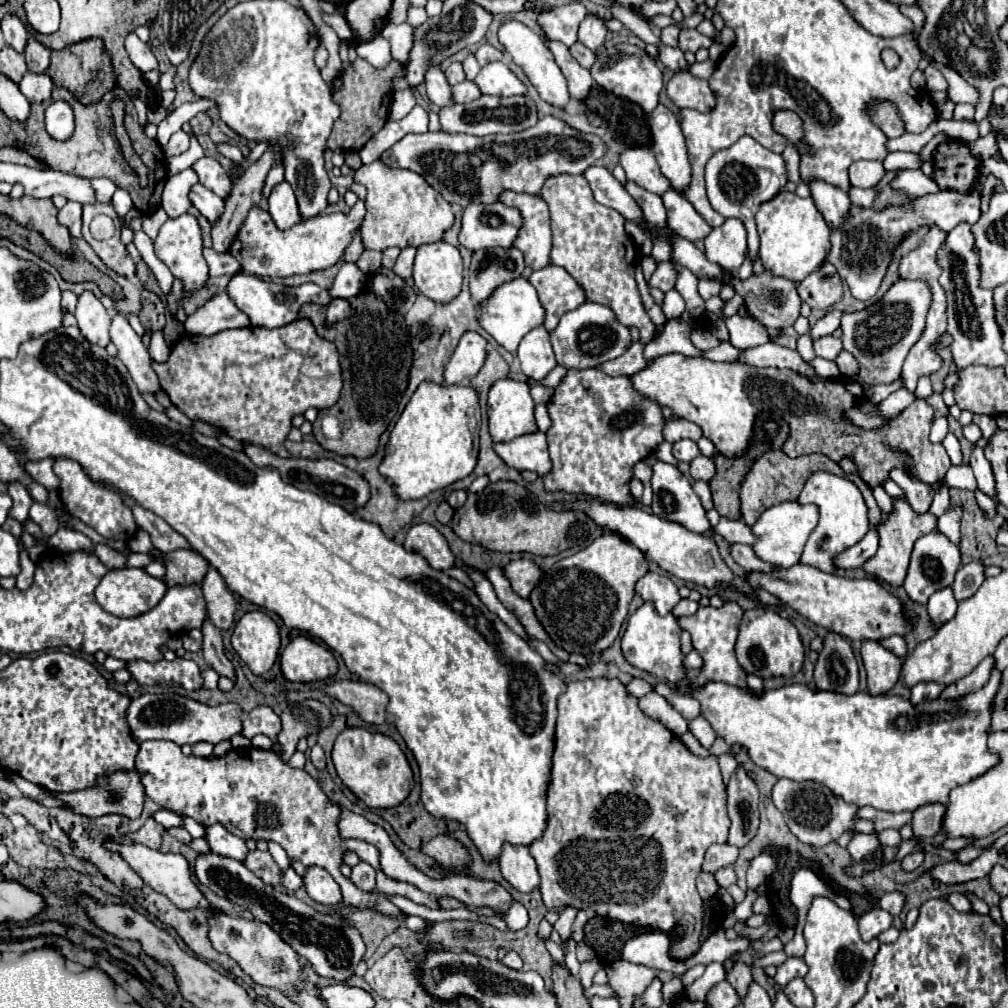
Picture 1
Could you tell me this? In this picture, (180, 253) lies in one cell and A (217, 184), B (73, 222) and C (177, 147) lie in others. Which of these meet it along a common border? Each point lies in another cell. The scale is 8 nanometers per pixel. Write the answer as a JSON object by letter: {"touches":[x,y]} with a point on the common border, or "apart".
{"A":"apart","B":"apart","C":"apart"}

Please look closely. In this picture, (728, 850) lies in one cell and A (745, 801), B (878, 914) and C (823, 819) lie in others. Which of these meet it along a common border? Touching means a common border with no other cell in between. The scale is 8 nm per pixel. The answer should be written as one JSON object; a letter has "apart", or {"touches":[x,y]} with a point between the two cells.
{"A":{"touches":[733,844]},"B":"apart","C":"apart"}

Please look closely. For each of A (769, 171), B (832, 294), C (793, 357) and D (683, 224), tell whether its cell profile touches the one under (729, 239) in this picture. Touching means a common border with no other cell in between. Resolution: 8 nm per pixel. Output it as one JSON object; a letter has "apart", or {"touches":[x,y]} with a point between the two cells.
{"A":{"touches":[744,228]},"B":"apart","C":"apart","D":{"touches":[707,235]}}

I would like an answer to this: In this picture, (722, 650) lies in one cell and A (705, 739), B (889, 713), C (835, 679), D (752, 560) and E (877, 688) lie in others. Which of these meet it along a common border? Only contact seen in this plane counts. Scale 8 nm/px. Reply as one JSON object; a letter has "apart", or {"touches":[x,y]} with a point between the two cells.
{"A":"apart","B":{"touches":[719,681]},"C":"apart","D":"apart","E":"apart"}

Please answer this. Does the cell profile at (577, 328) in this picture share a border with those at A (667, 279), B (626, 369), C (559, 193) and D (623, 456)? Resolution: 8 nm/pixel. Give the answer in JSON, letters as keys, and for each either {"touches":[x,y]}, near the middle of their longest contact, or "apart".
{"A":"apart","B":{"touches":[615,357]},"C":{"touches":[611,311]},"D":{"touches":[581,369]}}

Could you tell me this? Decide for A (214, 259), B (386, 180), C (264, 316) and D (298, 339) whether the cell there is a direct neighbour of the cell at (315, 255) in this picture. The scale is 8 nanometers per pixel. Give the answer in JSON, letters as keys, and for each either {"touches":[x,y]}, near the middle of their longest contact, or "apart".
{"A":{"touches":[235,259]},"B":{"touches":[364,215]},"C":{"touches":[259,276]},"D":"apart"}

